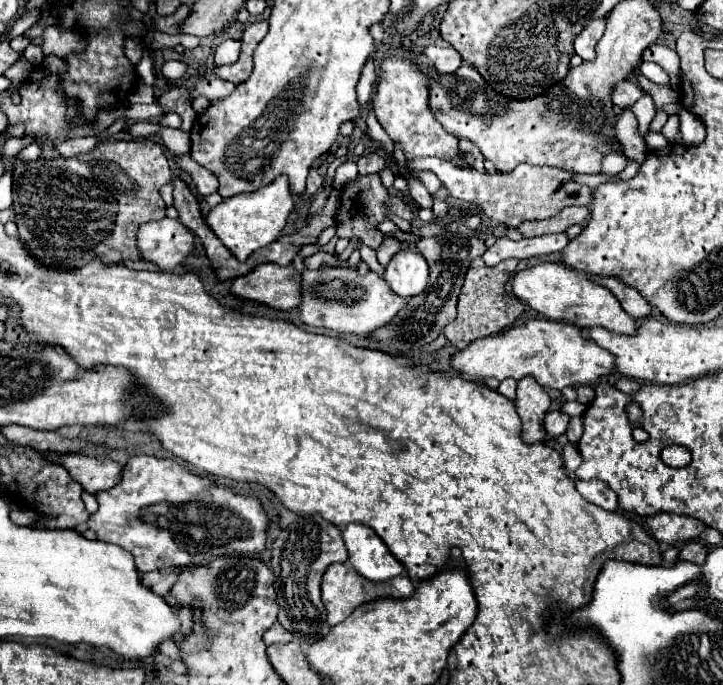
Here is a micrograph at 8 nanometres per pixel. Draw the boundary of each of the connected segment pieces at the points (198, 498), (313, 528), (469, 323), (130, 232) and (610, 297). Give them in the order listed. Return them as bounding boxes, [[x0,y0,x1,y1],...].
[[89,455,269,573],[273,515,347,643],[445,259,523,349],[13,139,171,267],[513,261,637,335]]

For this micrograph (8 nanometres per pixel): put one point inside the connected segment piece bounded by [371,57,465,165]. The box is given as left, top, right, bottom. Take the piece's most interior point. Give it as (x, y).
(400, 103)

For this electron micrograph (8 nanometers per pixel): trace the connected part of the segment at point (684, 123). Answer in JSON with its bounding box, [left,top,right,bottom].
[679,109,706,146]

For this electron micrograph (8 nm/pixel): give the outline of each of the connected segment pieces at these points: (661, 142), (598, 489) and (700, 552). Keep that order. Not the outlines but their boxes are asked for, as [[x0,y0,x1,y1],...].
[[645,131,669,151],[577,481,617,511],[679,541,707,563]]

